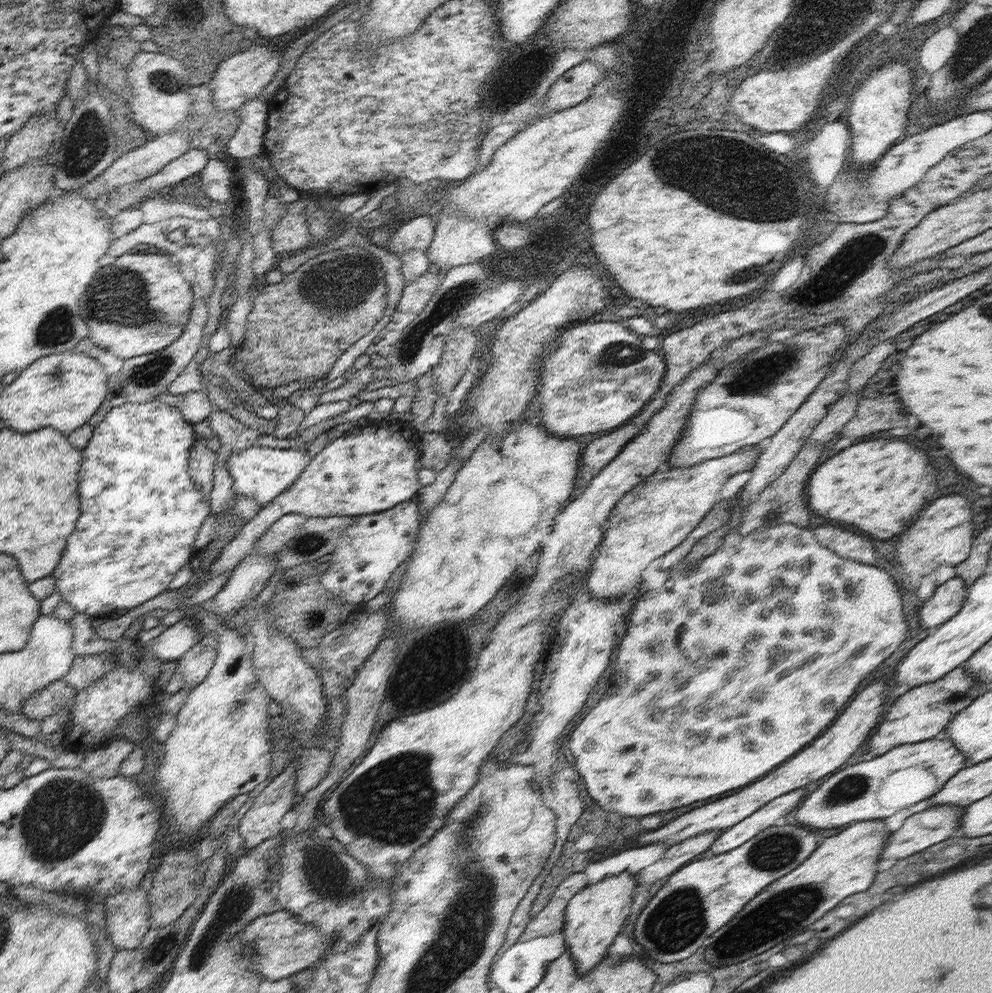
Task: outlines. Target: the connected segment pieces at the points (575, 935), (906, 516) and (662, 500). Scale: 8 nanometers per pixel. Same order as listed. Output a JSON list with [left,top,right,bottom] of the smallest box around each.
[[565,872,638,972],[805,440,936,540],[585,449,760,602]]

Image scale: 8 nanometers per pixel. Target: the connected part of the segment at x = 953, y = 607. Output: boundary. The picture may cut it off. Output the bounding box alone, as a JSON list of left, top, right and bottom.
[914,576,968,628]

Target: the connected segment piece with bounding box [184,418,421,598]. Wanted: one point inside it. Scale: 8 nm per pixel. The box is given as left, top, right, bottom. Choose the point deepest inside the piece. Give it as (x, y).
(374, 469)

